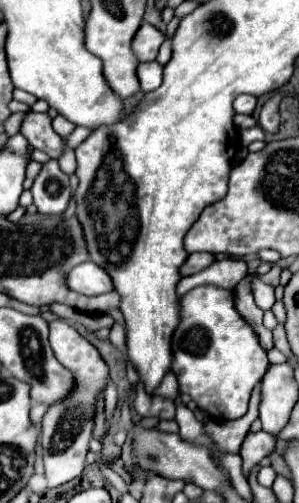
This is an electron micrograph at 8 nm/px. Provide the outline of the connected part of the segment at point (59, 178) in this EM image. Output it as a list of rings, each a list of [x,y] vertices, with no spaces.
[[[52,159],[42,165],[42,171],[38,173],[30,191],[34,197],[34,205],[44,215],[64,213],[72,193],[68,175],[62,173],[58,161],[52,161]]]

